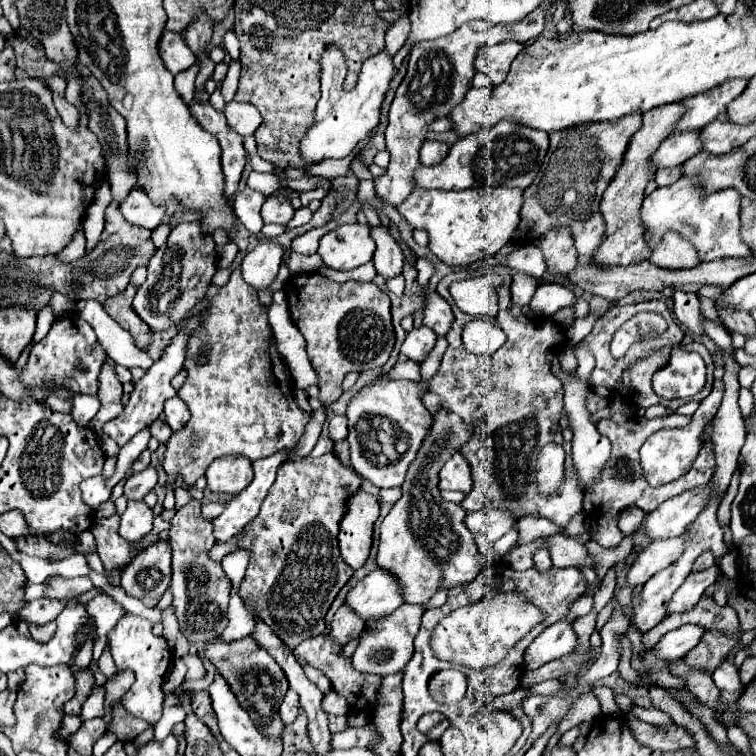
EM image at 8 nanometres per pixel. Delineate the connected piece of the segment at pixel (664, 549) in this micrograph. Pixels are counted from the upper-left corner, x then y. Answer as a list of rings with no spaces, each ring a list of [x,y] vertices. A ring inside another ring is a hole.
[[[676,536],[670,540],[654,540],[650,542],[648,548],[644,548],[640,552],[640,556],[636,558],[636,562],[632,564],[626,580],[632,586],[642,586],[646,584],[656,572],[668,568],[674,560],[678,560],[678,556],[682,554],[682,548],[686,548],[686,540],[688,536]]]

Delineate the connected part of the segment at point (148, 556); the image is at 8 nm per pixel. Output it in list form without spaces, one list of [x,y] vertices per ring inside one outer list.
[[[162,540],[142,548],[122,572],[126,594],[142,600],[146,606],[156,606],[170,584],[170,556],[172,548]]]

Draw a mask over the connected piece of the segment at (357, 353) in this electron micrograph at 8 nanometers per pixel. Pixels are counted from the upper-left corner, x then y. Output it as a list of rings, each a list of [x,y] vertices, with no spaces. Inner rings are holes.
[[[302,272],[302,274],[290,276],[290,280],[284,286],[284,292],[286,292],[290,316],[306,338],[306,350],[308,350],[312,368],[320,376],[320,402],[324,406],[338,400],[338,396],[342,394],[340,384],[348,372],[362,372],[362,370],[378,368],[388,360],[390,350],[396,340],[392,318],[390,318],[390,298],[374,282],[348,280],[344,284],[338,284],[318,272]]]

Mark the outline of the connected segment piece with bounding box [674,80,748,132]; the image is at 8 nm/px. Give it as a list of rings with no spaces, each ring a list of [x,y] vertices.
[[[726,80],[726,84],[720,84],[718,88],[714,88],[714,92],[702,92],[702,96],[684,100],[686,114],[678,122],[674,132],[704,128],[706,124],[710,124],[710,120],[716,120],[718,114],[724,114],[728,110],[728,104],[736,100],[746,86],[748,80]]]

